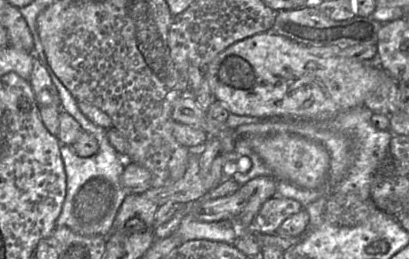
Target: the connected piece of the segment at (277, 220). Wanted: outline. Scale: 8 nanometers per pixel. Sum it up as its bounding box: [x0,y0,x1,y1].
[252,197,303,234]

